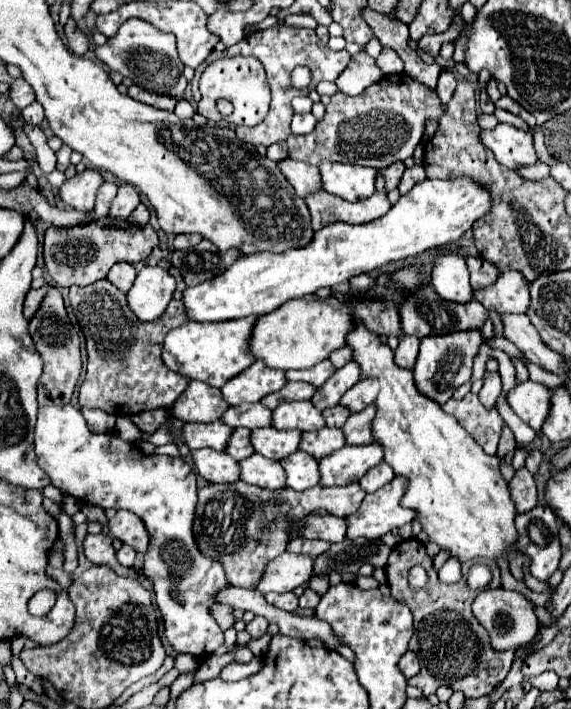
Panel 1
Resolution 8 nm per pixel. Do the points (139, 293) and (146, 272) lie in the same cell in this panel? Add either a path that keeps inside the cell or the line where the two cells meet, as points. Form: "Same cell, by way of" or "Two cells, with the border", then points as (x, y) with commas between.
Same cell, by way of (143, 283)

